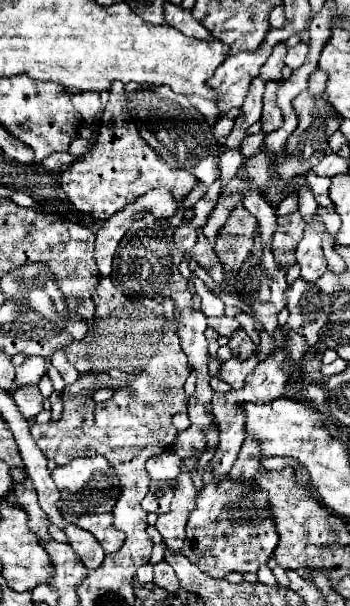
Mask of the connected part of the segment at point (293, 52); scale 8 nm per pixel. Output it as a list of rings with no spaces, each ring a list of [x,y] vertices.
[[[299,43],[299,45],[295,45],[295,47],[289,47],[287,57],[285,57],[285,63],[287,63],[291,69],[297,69],[297,67],[303,65],[305,57],[307,57],[307,45],[305,45],[305,43]]]

